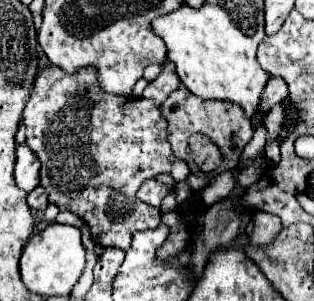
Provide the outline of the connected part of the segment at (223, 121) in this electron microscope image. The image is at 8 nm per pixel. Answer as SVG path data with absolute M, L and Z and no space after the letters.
M179 87L177 91L173 91L167 101L161 105L161 113L167 119L169 127L169 143L173 147L175 157L187 161L187 139L193 133L205 133L223 153L223 167L227 169L235 169L239 165L241 153L245 149L245 145L251 141L255 129L251 127L251 121L245 117L243 109L235 103L227 103L227 101L205 101L201 97L195 97L191 91L187 91L185 87Z

